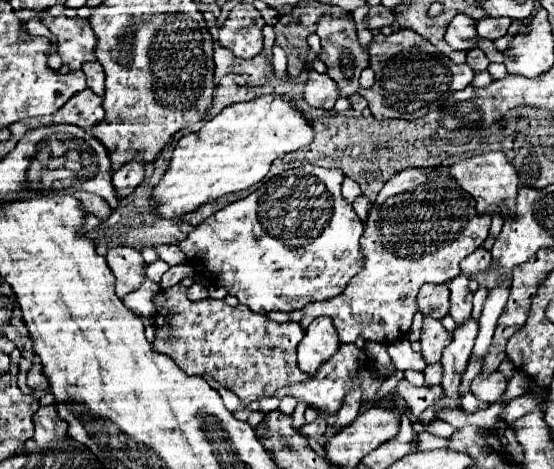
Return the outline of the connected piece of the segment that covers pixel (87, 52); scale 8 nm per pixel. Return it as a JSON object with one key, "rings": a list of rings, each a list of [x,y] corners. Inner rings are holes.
{"rings":[[[42,17],[42,23],[50,29],[52,35],[56,35],[58,41],[58,55],[62,57],[62,63],[68,65],[70,69],[80,69],[82,63],[86,61],[96,61],[96,45],[98,45],[98,37],[94,35],[90,21],[88,19],[80,19],[80,17]]]}

